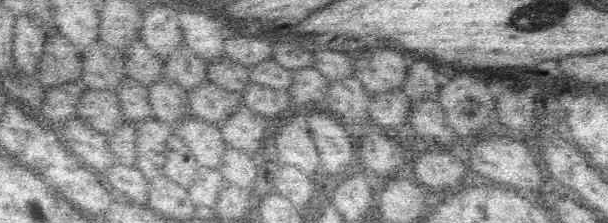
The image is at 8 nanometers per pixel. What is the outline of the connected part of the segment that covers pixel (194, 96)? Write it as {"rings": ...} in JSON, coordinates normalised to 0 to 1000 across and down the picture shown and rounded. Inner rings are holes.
{"rings":[[[336,359],[308,408],[309,498],[359,574],[398,457],[396,413],[378,413],[355,381],[349,359]]]}

